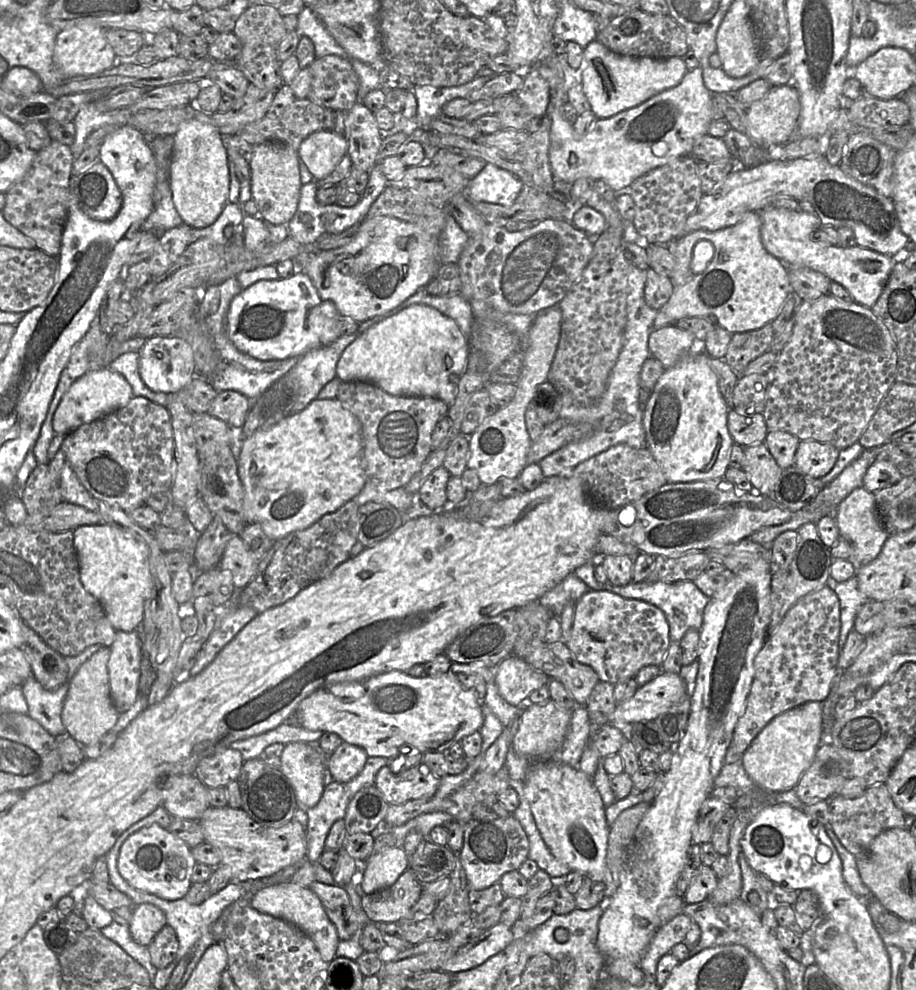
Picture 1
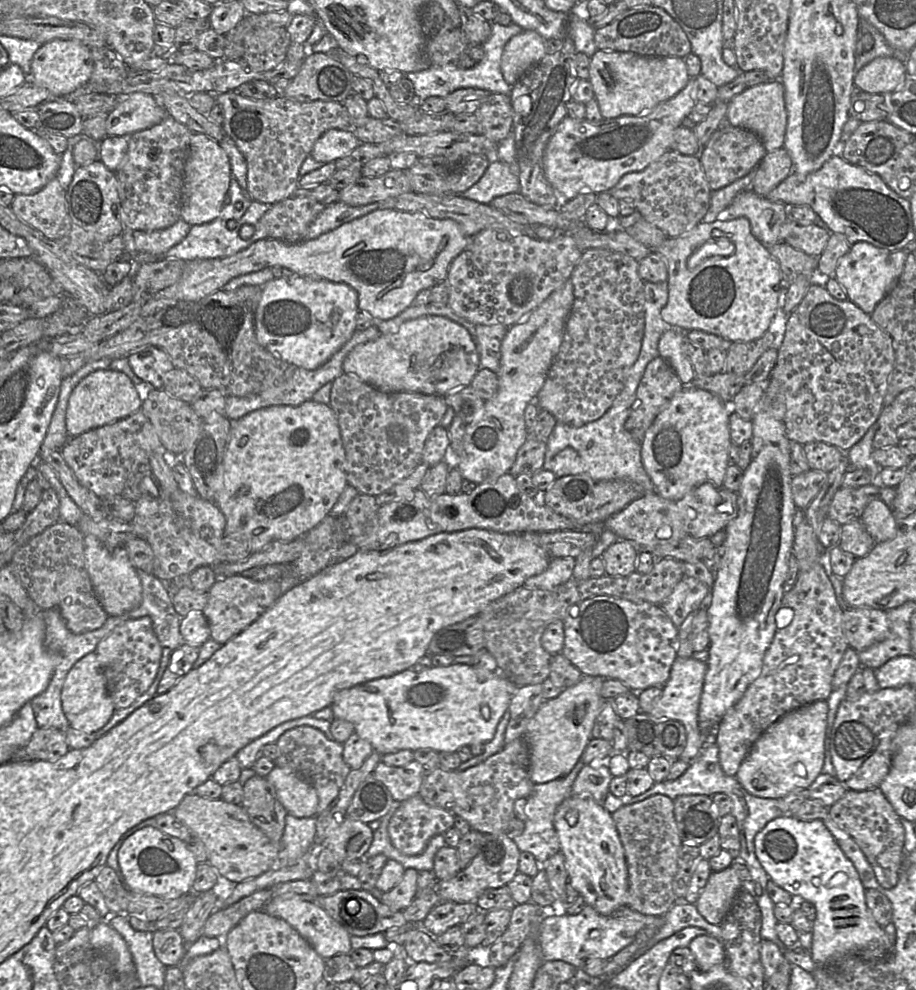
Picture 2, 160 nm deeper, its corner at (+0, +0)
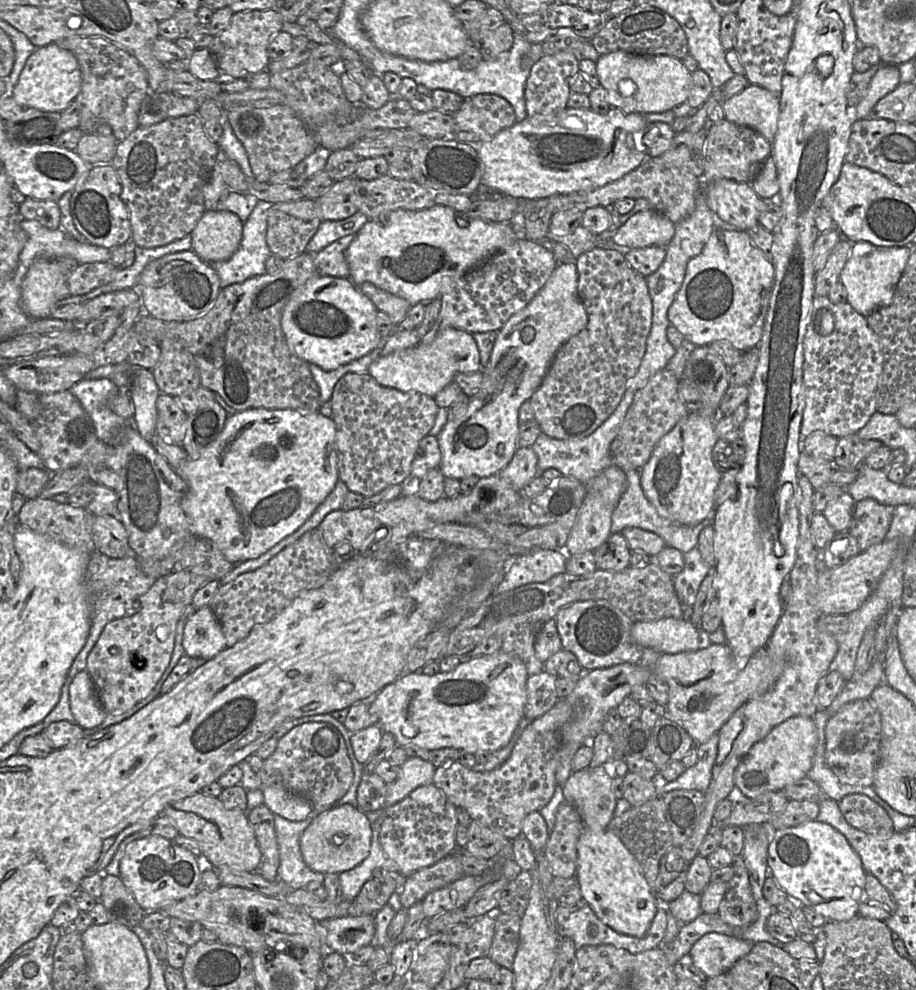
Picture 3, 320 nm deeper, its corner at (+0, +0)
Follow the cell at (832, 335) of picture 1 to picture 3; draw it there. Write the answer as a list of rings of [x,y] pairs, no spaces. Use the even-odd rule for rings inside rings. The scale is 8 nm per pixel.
[[[815,296],[804,337],[805,408],[800,426],[801,439],[814,431],[822,431],[839,439],[862,429],[877,411],[876,392],[883,362],[878,337],[869,327],[865,316],[855,311],[848,302],[835,304],[828,296]]]

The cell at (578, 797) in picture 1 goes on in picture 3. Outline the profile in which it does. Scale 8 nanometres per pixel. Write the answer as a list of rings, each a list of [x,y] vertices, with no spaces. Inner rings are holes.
[[[585,829],[577,843],[576,873],[582,899],[589,904],[596,916],[618,933],[644,937],[659,909],[659,901],[652,892],[639,862],[610,830],[595,832]]]

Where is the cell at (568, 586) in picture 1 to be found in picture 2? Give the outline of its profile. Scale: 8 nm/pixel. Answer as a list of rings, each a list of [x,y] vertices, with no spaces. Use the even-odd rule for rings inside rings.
[[[551,558],[544,572],[528,578],[521,587],[551,590],[566,583],[572,577],[574,567],[575,558]]]

